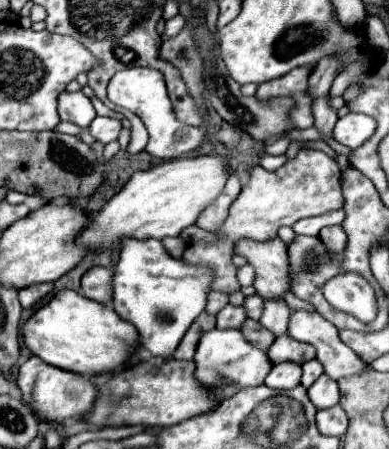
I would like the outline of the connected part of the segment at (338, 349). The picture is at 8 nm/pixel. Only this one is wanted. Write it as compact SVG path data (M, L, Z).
M291 311L289 317L289 329L287 333L298 341L305 341L309 345L315 347L317 351L317 359L321 361L321 365L325 367L325 373L331 379L343 379L343 377L351 377L351 375L361 375L367 369L367 363L363 363L341 339L339 339L339 331L333 323L329 323L327 319L323 319L317 311Z

